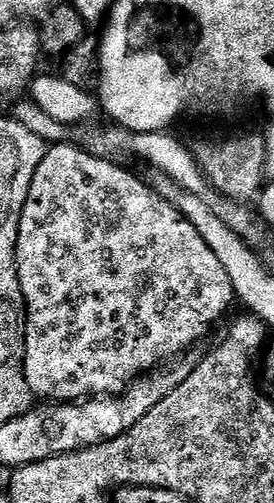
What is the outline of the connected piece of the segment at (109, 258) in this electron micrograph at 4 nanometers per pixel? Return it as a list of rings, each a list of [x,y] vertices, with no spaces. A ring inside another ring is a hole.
[[[71,143],[49,146],[32,175],[32,187],[24,203],[18,228],[18,278],[26,300],[26,382],[35,398],[46,403],[81,403],[87,399],[101,399],[121,395],[143,373],[169,362],[187,349],[197,346],[198,340],[225,315],[236,298],[228,271],[220,259],[212,255],[212,247],[204,243],[200,231],[172,203],[168,203],[149,184],[121,169],[113,160],[87,153],[85,148]]]

